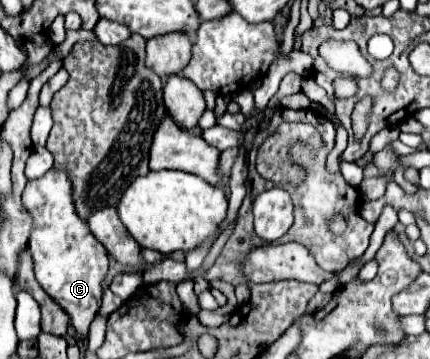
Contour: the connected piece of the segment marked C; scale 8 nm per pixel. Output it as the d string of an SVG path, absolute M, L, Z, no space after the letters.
M48 170L42 178L30 180L22 194L22 202L34 220L28 250L32 254L36 280L46 290L46 294L68 312L78 332L78 342L82 342L82 338L88 334L90 322L100 308L102 282L108 272L106 248L98 244L88 224L74 212L70 180L64 172Z

